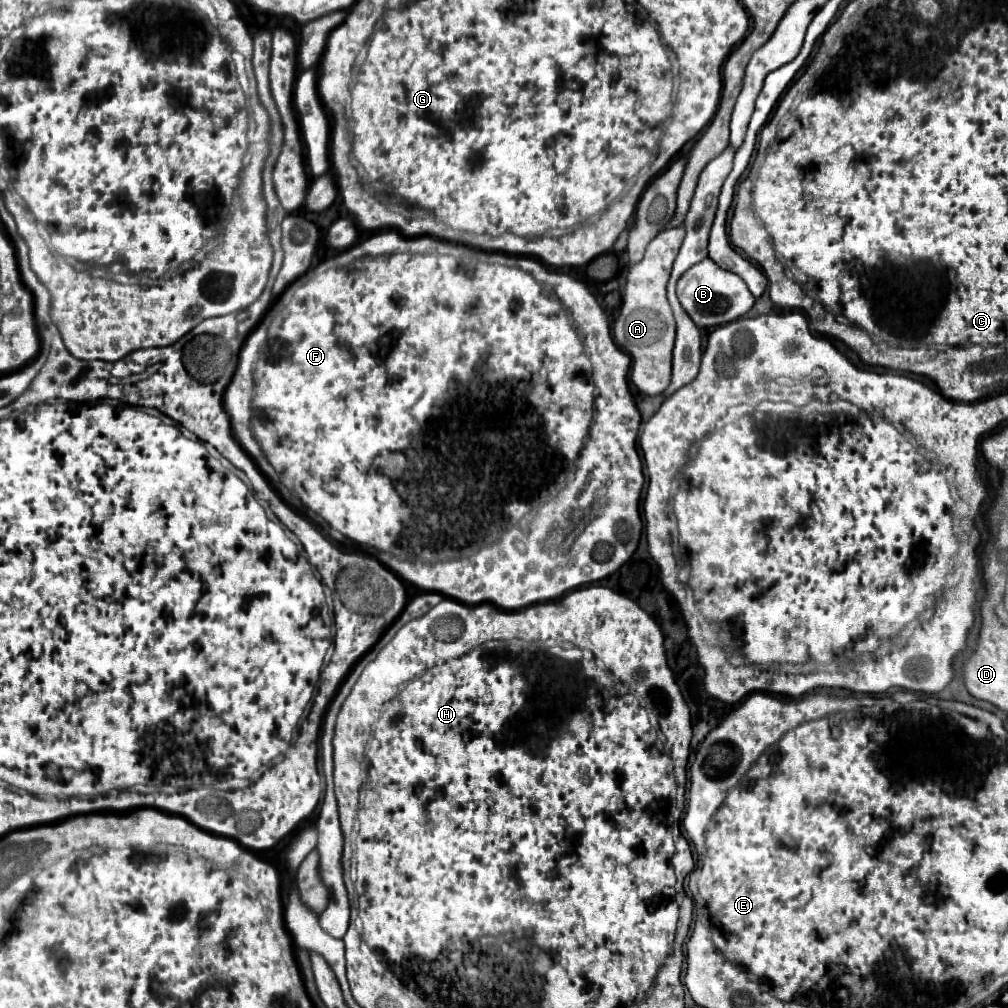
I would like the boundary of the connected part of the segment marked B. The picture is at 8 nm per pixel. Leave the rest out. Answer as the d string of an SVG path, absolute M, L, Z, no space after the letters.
M704 259L688 269L688 273L680 277L676 291L680 305L698 327L716 327L720 323L730 323L746 315L754 305L754 297L752 293L748 293L744 281L740 281L740 277L736 277L734 273L718 269L712 259Z

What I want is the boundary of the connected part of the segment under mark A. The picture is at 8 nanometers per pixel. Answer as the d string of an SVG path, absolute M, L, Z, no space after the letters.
M674 227L674 229L660 231L650 241L650 245L646 247L644 259L638 265L632 265L628 271L622 305L612 327L616 345L632 357L630 379L644 395L660 395L670 383L676 323L666 299L666 283L668 283L676 253L682 245L682 239L684 239L684 229Z

